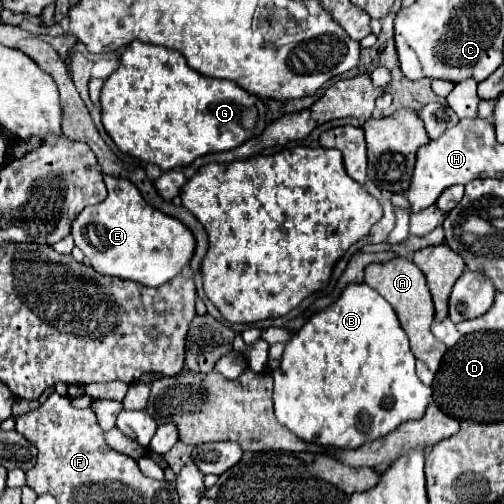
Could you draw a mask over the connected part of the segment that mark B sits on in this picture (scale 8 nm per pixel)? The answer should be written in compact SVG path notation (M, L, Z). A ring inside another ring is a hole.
M349 284L333 306L309 318L287 342L281 366L273 372L273 378L277 420L303 442L335 450L359 448L393 432L407 420L417 420L431 398L431 388L415 374L415 356L409 350L409 340L399 326L397 314L367 284Z

